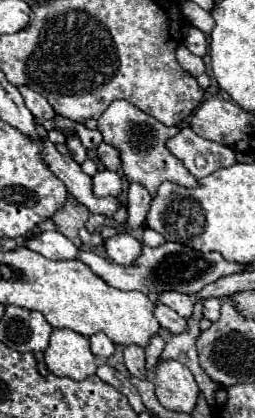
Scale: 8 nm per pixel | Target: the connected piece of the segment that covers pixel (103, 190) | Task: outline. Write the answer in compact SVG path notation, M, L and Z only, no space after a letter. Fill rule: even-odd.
M101 169L93 175L95 197L117 197L121 193L121 177L115 171Z

